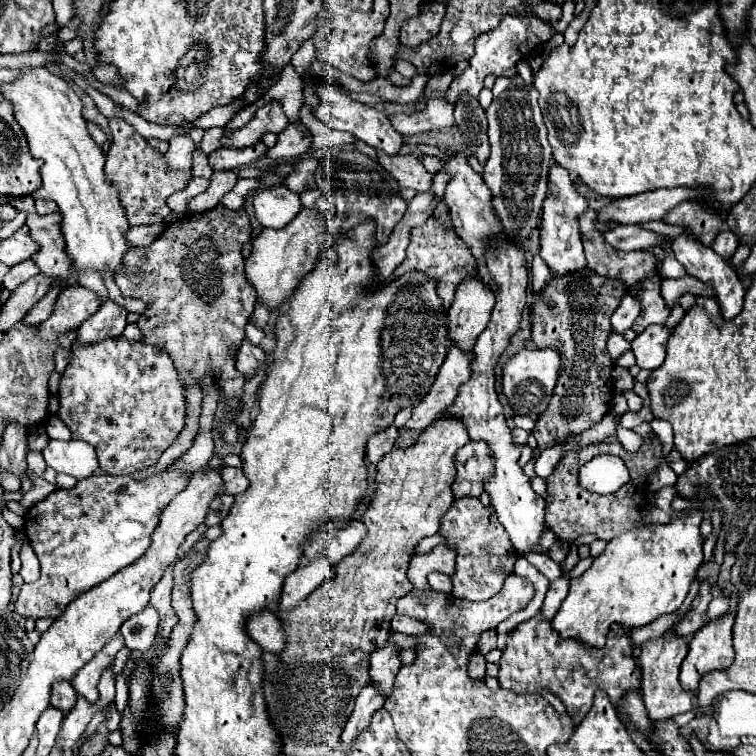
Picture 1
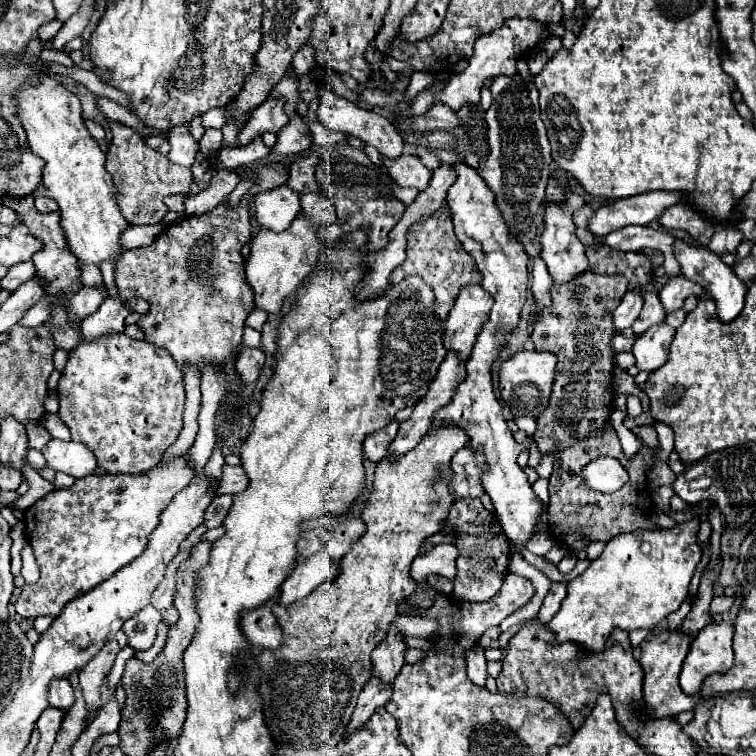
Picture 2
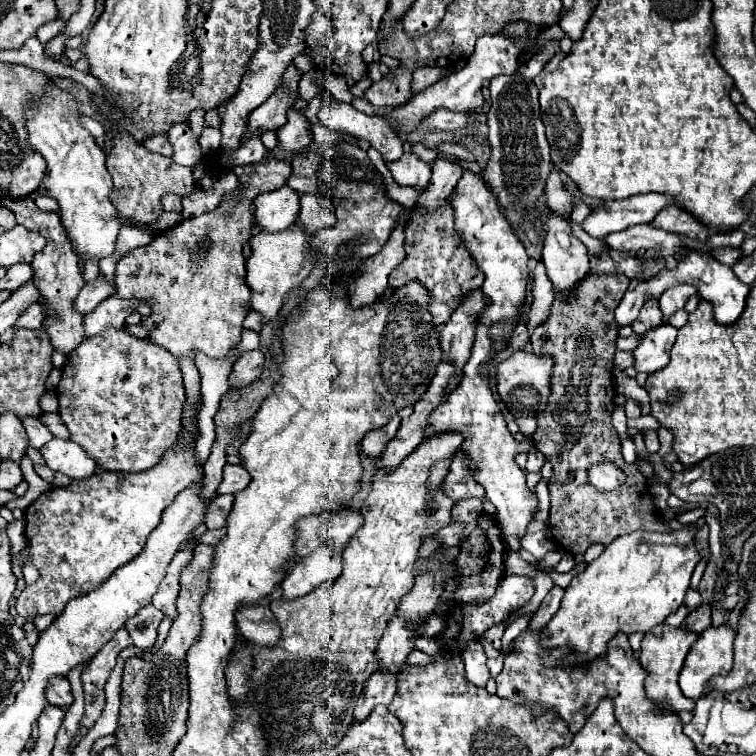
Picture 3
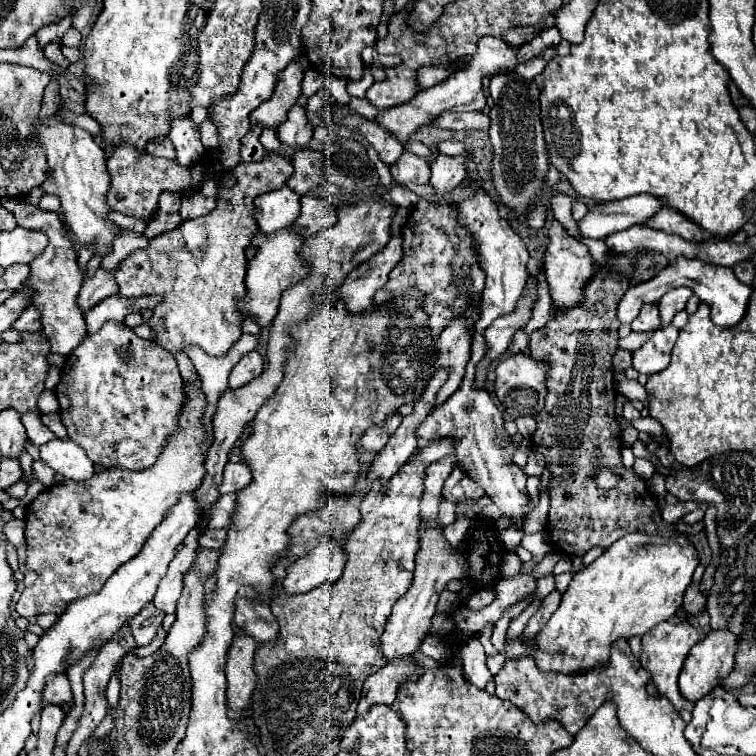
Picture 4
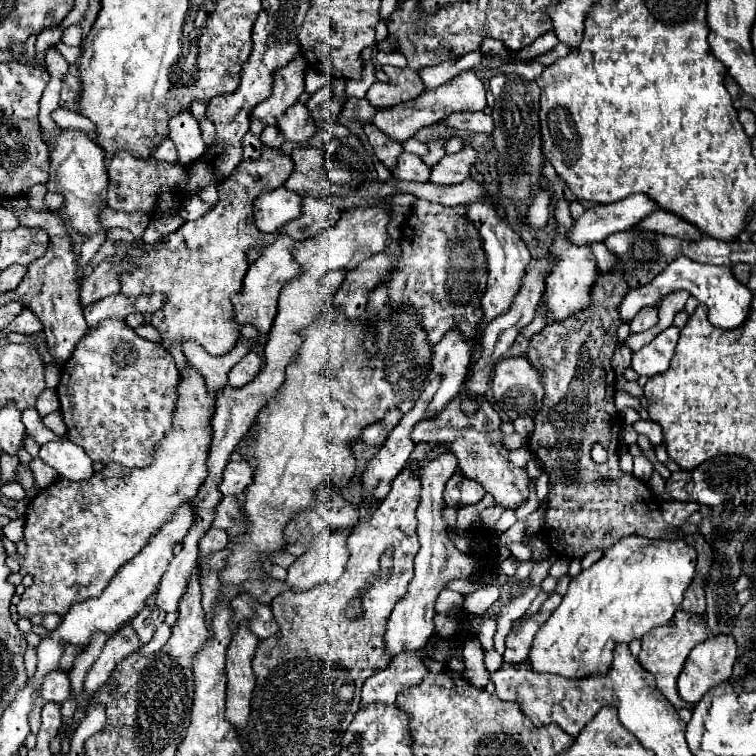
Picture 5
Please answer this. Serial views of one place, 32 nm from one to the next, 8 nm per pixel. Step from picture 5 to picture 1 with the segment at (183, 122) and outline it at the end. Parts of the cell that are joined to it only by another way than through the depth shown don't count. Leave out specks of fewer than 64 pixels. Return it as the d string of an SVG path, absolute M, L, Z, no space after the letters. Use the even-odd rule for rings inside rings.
M180 130L180 134L170 138L170 148L164 154L166 162L170 168L176 170L190 170L192 168L192 152L196 150L196 144L192 142L192 138Z

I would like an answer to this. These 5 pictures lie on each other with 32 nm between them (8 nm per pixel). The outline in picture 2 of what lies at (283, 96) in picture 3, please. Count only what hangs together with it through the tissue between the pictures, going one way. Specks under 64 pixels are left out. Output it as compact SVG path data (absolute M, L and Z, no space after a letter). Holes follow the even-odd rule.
M270 96L266 102L262 102L252 114L248 124L244 126L244 130L238 134L238 146L248 144L250 140L254 140L256 136L264 134L264 132L278 132L288 124L288 116L284 112L284 104L286 100L274 98Z

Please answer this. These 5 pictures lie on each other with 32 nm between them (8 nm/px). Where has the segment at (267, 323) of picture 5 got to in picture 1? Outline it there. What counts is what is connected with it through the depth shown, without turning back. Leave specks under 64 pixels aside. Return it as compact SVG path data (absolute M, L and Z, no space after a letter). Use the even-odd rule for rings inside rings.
M302 210L284 230L262 228L262 232L252 242L252 254L246 260L246 278L256 288L256 298L268 310L276 312L284 300L288 300L302 278L314 268L320 248L328 242L326 238L328 222L322 220L312 210Z

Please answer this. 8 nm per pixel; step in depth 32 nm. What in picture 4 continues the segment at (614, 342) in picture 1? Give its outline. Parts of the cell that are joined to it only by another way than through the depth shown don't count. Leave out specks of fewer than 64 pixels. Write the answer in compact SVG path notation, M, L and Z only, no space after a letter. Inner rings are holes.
M632 332L628 338L622 338L622 340L620 340L620 348L634 352L634 350L638 350L646 340L650 340L650 336L652 336L652 332L642 332L642 334Z

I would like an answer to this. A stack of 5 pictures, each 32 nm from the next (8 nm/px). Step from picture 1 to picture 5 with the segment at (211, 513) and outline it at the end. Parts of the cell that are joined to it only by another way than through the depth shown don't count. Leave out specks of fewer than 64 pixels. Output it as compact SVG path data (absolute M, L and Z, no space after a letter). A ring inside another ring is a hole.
M224 496L216 508L214 526L228 530L228 536L238 536L244 532L244 522L240 520L242 520L240 502L236 500L236 496Z

